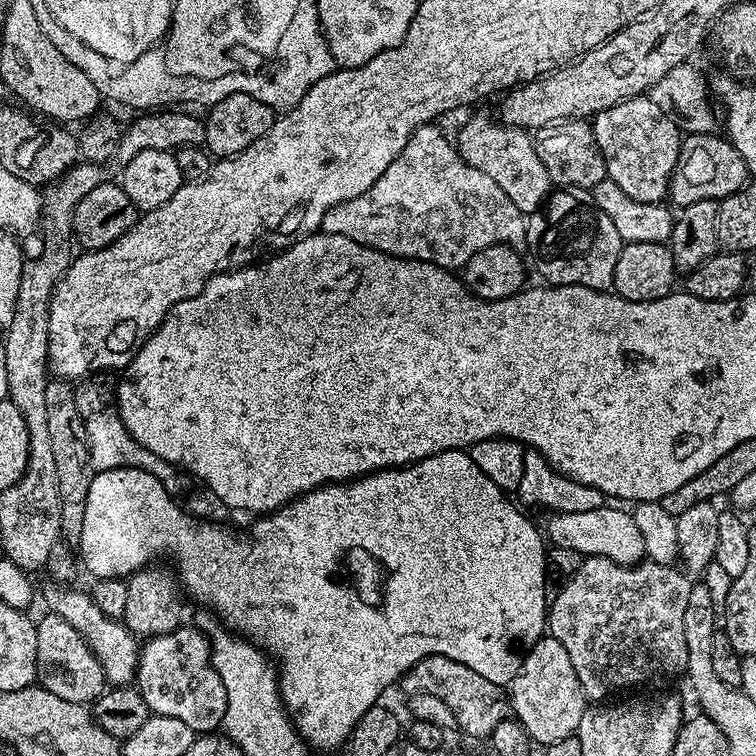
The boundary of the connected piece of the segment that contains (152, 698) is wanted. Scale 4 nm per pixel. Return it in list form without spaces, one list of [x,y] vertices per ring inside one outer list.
[[[179,626],[161,636],[143,641],[134,686],[142,694],[149,713],[186,722],[196,734],[212,734],[223,725],[226,714],[226,686],[212,665],[208,637],[199,627]]]

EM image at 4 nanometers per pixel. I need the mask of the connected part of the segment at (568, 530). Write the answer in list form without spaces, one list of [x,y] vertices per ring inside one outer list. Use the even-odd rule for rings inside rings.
[[[595,508],[577,512],[557,512],[549,515],[546,540],[553,548],[578,550],[580,556],[601,556],[610,558],[619,564],[634,565],[645,559],[643,538],[640,537],[635,518],[631,511],[623,512],[620,508]]]

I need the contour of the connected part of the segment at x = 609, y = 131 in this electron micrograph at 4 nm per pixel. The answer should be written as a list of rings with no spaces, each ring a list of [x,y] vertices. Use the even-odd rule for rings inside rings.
[[[635,96],[632,100],[618,102],[618,106],[610,106],[610,110],[602,110],[591,117],[590,123],[596,145],[604,156],[607,179],[618,182],[623,192],[630,194],[630,198],[638,198],[638,202],[661,203],[668,196],[668,184],[672,180],[672,172],[676,168],[680,153],[682,133],[675,122],[651,98]]]

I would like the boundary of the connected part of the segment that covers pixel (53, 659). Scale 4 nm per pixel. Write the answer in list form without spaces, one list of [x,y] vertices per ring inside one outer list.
[[[44,614],[41,620],[35,621],[35,625],[38,638],[36,675],[39,687],[50,690],[50,694],[58,694],[58,698],[66,698],[66,702],[91,705],[106,691],[106,681],[98,658],[94,658],[82,634],[78,634],[74,626],[62,622],[62,618],[51,614]]]

